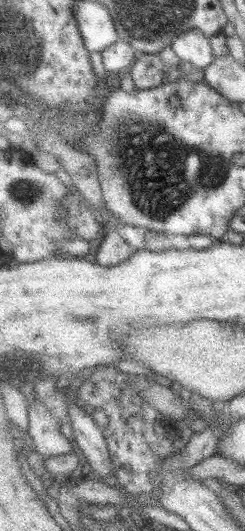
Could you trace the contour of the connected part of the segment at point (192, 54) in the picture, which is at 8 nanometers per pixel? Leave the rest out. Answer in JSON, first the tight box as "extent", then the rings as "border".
{"extent":[173,29,218,70],"border":[[[200,29],[183,32],[176,37],[173,47],[182,60],[191,62],[202,70],[210,66],[218,55],[213,38]]]}

